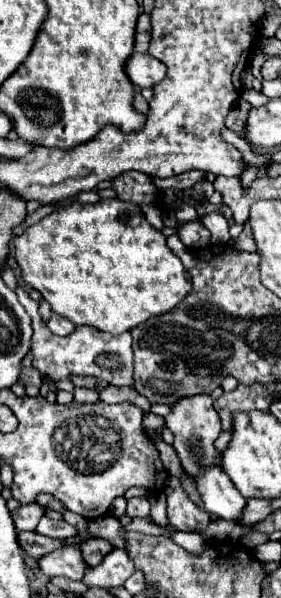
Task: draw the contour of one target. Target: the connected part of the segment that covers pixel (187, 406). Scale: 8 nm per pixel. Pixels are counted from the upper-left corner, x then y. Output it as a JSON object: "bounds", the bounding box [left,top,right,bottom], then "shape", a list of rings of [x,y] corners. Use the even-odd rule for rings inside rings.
{"bounds":[165,395,221,477],"shape":[[[209,395],[187,397],[185,401],[179,401],[177,405],[173,405],[171,413],[165,419],[167,427],[175,435],[173,447],[181,459],[181,465],[191,477],[199,477],[199,473],[203,473],[211,465],[219,465],[221,453],[215,449],[215,439],[221,433],[221,419],[213,409],[213,399]]]}

